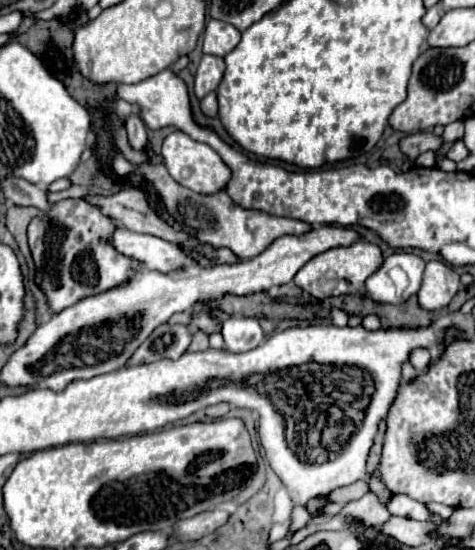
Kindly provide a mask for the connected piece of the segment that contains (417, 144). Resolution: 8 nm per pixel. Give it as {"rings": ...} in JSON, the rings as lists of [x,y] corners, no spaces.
{"rings":[[[417,132],[417,134],[411,134],[407,138],[401,140],[401,150],[411,158],[415,160],[419,154],[427,152],[427,150],[439,150],[439,146],[443,144],[443,138],[433,134],[433,132]]]}

